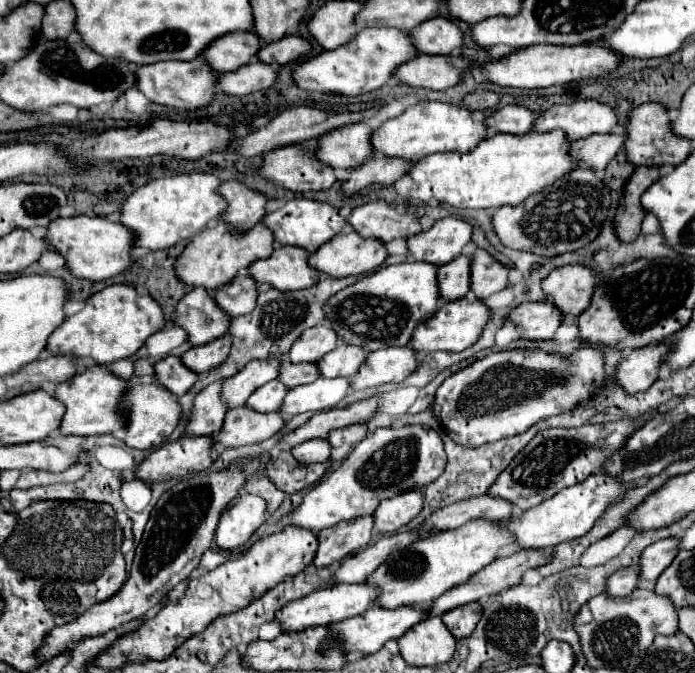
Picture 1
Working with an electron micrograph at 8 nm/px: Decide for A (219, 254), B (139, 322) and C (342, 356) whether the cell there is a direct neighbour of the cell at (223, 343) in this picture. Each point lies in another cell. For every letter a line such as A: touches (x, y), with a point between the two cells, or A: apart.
A: apart
B: apart
C: apart

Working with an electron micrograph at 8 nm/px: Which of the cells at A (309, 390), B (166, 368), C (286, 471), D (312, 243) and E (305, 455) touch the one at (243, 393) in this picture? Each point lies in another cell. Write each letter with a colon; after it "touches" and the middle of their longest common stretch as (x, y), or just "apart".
A: apart
B: apart
C: apart
D: apart
E: apart

